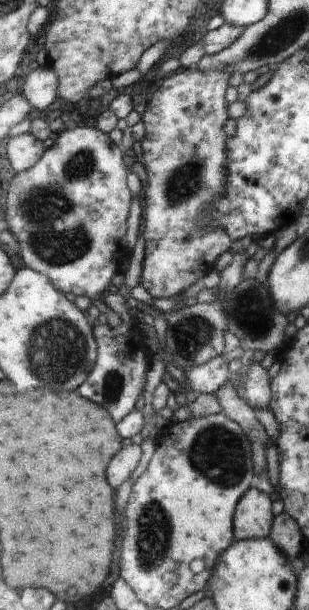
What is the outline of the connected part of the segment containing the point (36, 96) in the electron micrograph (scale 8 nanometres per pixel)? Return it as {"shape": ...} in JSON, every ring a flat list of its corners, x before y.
{"shape":[[50,67,34,71,26,77,23,94,28,97,34,109,51,109,60,98,61,81,58,73]]}

